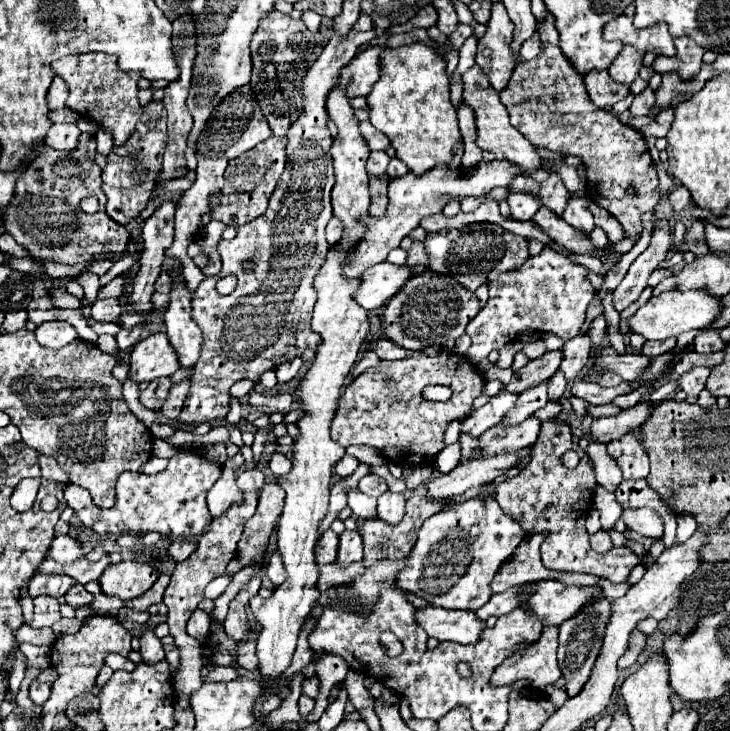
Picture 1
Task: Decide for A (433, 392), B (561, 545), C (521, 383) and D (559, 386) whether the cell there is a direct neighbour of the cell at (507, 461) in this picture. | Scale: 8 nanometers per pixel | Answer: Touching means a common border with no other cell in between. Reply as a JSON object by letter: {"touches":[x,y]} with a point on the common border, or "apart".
{"A":"apart","B":{"touches":[527,457]},"C":"apart","D":"apart"}

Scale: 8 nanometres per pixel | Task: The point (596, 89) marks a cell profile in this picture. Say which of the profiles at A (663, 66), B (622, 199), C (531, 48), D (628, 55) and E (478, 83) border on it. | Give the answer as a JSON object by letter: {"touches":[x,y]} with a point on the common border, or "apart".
{"A":"apart","B":{"touches":[589,97]},"C":"apart","D":{"touches":[615,79]},"E":"apart"}

